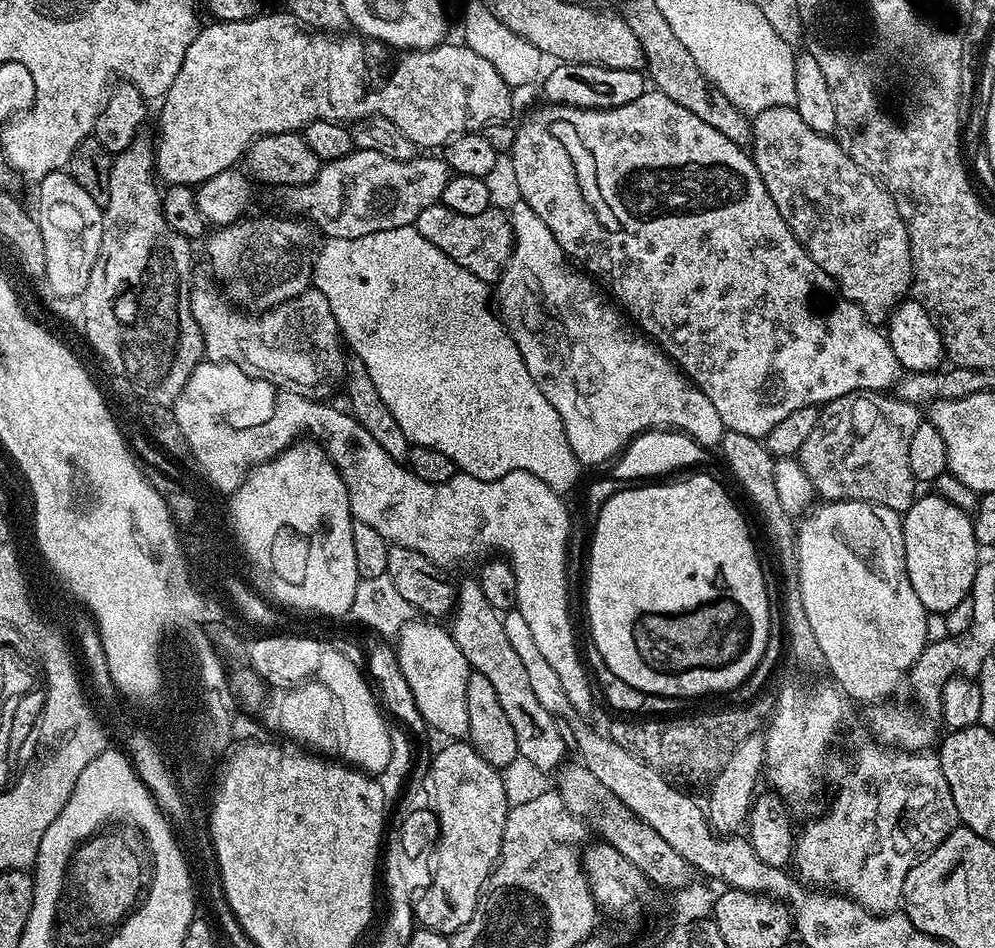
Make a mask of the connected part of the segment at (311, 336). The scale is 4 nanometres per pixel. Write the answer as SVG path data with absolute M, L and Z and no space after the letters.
M197 283L193 287L194 322L198 322L198 330L202 330L204 354L211 363L233 364L256 380L270 382L278 390L302 394L307 400L327 401L328 395L335 388L341 387L346 371L346 345L334 318L334 310L330 310L330 302L326 302L326 294L309 290L299 298L287 300L263 314L245 314L231 303L225 302L222 296L221 300L219 294L208 284Z

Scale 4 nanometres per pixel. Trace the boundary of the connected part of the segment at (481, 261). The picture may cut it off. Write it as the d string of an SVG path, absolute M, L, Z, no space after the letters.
M431 204L418 214L414 227L426 242L434 242L446 258L454 258L458 266L470 270L482 278L489 286L500 279L502 270L512 253L512 222L507 211L499 212L499 207L487 208L482 214L457 214L444 204Z

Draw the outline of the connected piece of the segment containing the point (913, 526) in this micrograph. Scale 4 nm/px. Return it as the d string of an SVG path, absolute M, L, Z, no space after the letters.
M937 494L921 495L912 501L908 511L903 513L904 545L906 546L906 570L910 578L910 586L914 586L914 594L918 594L918 602L927 612L946 614L958 606L958 602L969 599L969 592L974 582L978 557L978 545L972 529L972 516L967 511L959 509L950 501Z

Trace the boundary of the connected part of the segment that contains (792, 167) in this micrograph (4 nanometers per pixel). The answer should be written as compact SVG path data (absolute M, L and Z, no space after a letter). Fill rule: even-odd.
M795 107L767 108L755 113L751 122L752 161L762 182L766 182L766 190L770 190L770 198L774 198L774 206L778 206L782 218L786 218L786 226L794 230L798 242L802 242L810 258L822 266L840 295L857 304L868 321L877 326L883 325L893 308L905 299L914 279L910 238L892 195L881 188L874 177L866 174L862 166L854 163L836 139L806 125Z

